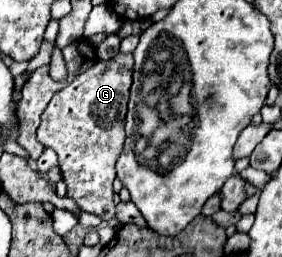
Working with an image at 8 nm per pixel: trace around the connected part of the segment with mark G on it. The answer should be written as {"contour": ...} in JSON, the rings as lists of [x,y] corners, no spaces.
{"contour":[[[118,54],[108,62],[98,60],[92,68],[78,74],[74,82],[54,94],[38,128],[38,142],[58,154],[62,178],[68,186],[68,198],[83,211],[105,221],[116,213],[116,204],[112,202],[112,182],[116,178],[114,164],[126,138],[124,118],[133,65],[132,54]]]}

